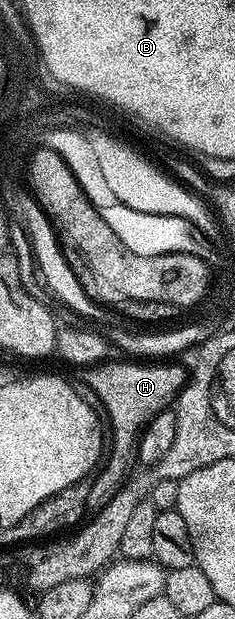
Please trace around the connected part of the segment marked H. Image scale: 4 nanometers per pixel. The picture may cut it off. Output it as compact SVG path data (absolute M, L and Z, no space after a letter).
M106 360L80 371L85 381L84 389L89 389L101 401L100 409L103 414L105 409L104 417L107 419L107 434L113 437L113 451L110 454L108 451L103 465L92 475L91 492L87 496L89 512L104 508L120 492L121 487L130 481L129 473L133 465L139 462L137 446L141 443L141 433L148 422L159 416L159 412L170 409L176 403L177 395L185 389L187 381L187 370L175 362L177 360L123 361L127 362Z

